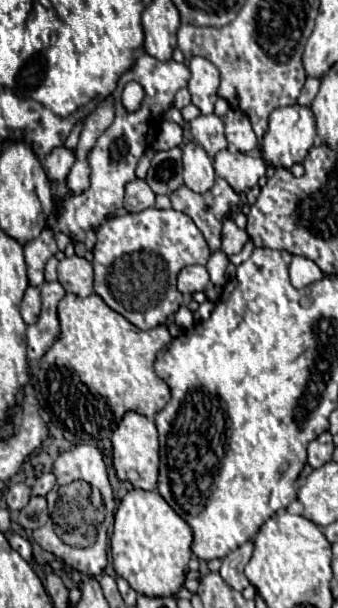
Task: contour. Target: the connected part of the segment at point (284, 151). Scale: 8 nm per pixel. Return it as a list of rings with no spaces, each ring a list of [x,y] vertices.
[[[289,105],[289,107],[279,107],[271,113],[269,117],[269,129],[261,141],[265,161],[273,167],[291,167],[295,163],[301,163],[309,149],[315,145],[317,137],[317,127],[315,127],[315,115],[311,107],[305,105]]]

